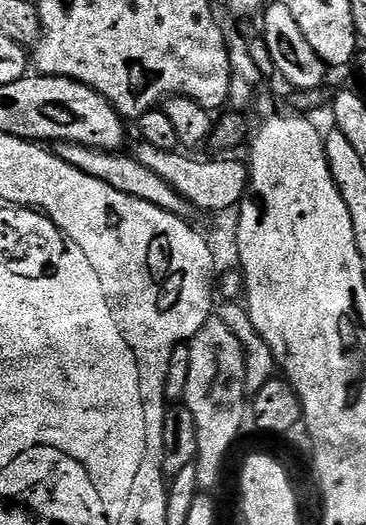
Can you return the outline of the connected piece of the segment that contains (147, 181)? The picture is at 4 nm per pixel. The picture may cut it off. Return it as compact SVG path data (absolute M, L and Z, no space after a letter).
M66 141L52 142L51 151L63 163L71 163L83 175L91 175L91 179L99 179L107 183L107 187L115 187L115 191L123 191L123 195L131 195L135 199L143 199L144 205L154 205L168 213L174 213L177 217L192 218L195 208L179 191L172 188L160 175L155 175L151 167L143 167L143 163L137 161L136 156L125 154L125 151L110 151L96 149L79 143L67 143Z

